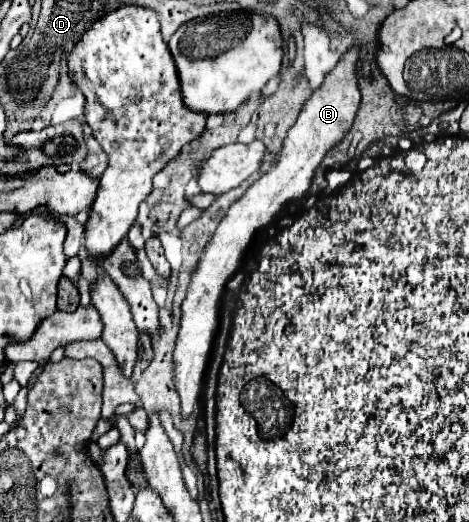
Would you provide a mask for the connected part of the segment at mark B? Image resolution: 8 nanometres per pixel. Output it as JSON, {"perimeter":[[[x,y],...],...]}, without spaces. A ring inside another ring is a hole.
{"perimeter":[[[352,47],[340,55],[338,65],[326,75],[322,85],[312,93],[312,97],[304,103],[298,121],[288,131],[288,137],[284,139],[280,159],[274,169],[270,169],[266,175],[262,175],[226,213],[226,217],[220,221],[216,233],[208,241],[198,269],[190,281],[188,295],[182,303],[182,321],[180,321],[180,333],[176,341],[174,361],[176,361],[176,387],[182,399],[182,415],[190,415],[198,405],[198,395],[202,389],[204,369],[208,365],[208,355],[212,347],[212,339],[218,327],[218,311],[220,311],[220,299],[226,289],[226,283],[230,277],[240,269],[240,261],[250,249],[250,245],[256,241],[256,235],[270,227],[280,215],[282,209],[286,209],[292,201],[304,197],[312,185],[314,171],[326,157],[326,153],[336,147],[344,135],[352,129],[356,111],[360,107],[362,95],[358,89],[358,55],[360,49]]]}

